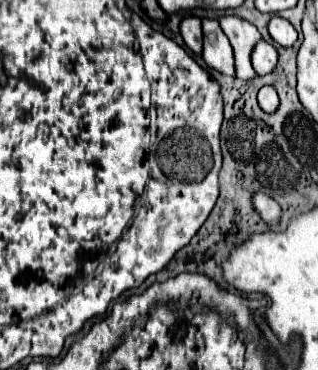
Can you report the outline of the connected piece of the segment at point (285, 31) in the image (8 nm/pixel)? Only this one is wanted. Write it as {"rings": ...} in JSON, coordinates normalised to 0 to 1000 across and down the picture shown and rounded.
{"rings":[[[855,46],[849,62],[843,62],[843,89],[849,100],[881,116],[887,127],[918,127],[931,116],[931,84],[925,73],[912,68],[912,57],[887,51],[887,46]]]}

